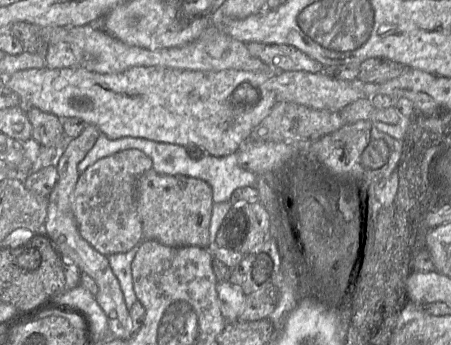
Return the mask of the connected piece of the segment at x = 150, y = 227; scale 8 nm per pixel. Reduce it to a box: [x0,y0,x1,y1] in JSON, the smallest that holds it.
[136,169,214,248]

